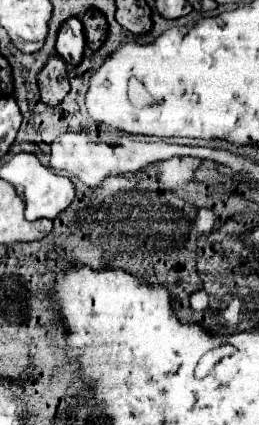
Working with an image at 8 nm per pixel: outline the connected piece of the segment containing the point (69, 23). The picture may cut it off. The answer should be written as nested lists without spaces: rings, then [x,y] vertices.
[[[68,17],[60,31],[58,31],[58,39],[56,39],[56,49],[58,55],[72,67],[76,67],[82,61],[82,53],[84,53],[86,41],[84,41],[84,29],[78,17]]]

